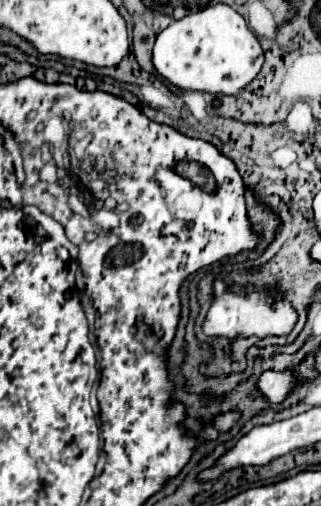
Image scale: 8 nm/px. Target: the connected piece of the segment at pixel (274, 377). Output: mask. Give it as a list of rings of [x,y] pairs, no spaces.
[[[263,372],[259,378],[259,390],[261,394],[267,396],[271,404],[279,404],[281,400],[287,398],[287,392],[295,384],[295,374],[293,372]]]

